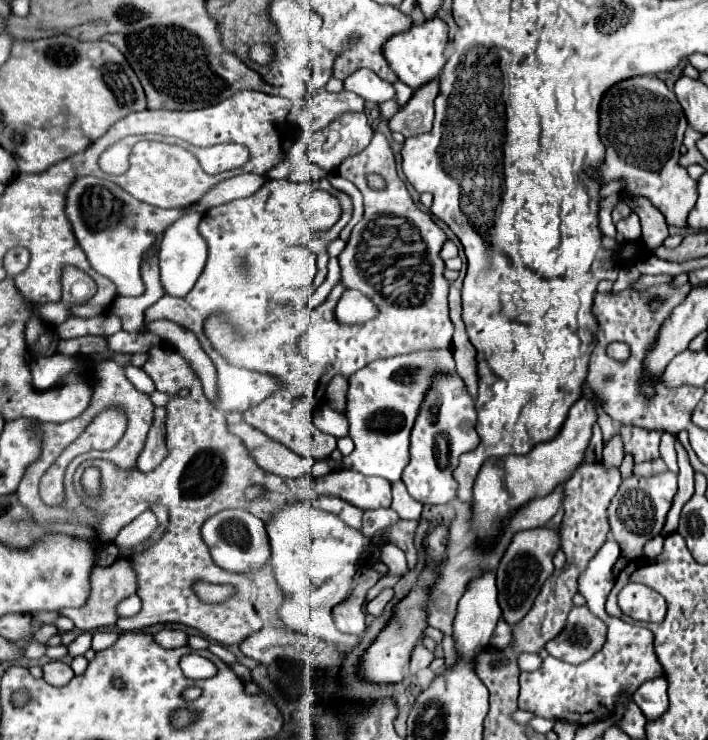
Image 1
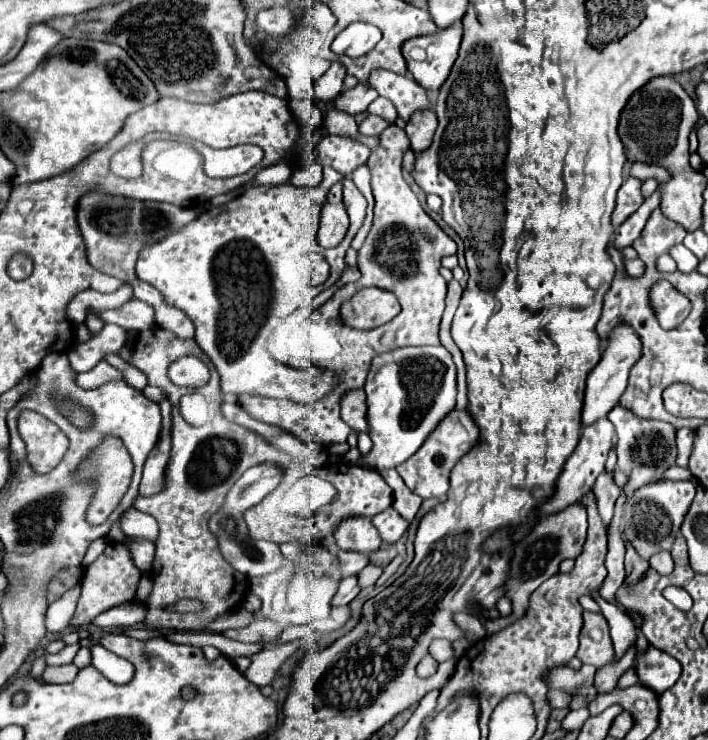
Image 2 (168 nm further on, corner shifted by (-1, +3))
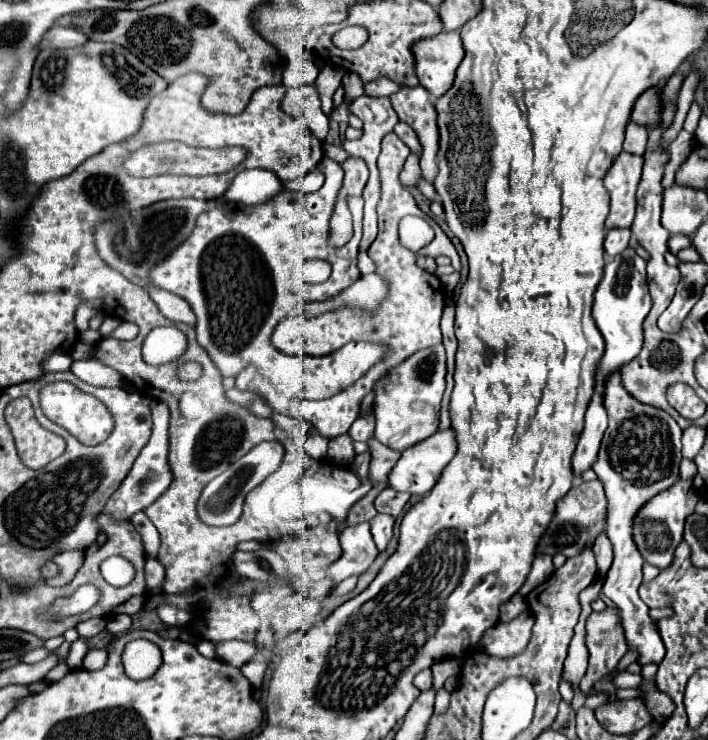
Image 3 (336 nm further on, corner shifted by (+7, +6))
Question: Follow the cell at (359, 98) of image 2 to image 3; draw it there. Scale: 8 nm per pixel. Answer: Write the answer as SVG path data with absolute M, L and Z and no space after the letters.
M378 78L366 84L366 94L368 96L392 96L396 90L400 90L400 84L388 80L388 78Z

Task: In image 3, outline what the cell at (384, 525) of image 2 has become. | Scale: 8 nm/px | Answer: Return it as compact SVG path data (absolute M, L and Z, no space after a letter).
M376 514L370 520L370 526L372 526L372 536L374 536L378 550L380 552L386 550L390 538L392 538L392 530L394 530L394 518L388 514Z

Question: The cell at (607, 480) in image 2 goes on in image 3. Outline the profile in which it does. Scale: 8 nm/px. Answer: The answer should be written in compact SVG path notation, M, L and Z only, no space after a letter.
M606 534L596 538L596 544L592 546L592 552L596 556L596 564L598 564L598 574L604 578L604 574L608 572L610 564L612 564L612 544L608 540Z

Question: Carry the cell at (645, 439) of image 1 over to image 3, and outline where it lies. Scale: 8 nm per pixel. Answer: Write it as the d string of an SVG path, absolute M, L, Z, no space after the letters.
M620 372L612 374L612 378L604 382L604 404L608 410L610 426L602 438L602 446L596 462L592 464L592 470L604 484L608 498L606 534L614 546L614 562L608 570L602 592L618 606L626 640L630 648L640 652L640 664L660 664L664 658L664 642L660 638L656 620L652 620L648 614L650 608L638 596L638 586L642 584L644 558L640 550L636 550L632 538L632 522L640 512L640 506L644 506L644 502L648 502L662 490L668 490L680 480L678 466L682 460L682 428L668 412L642 404L636 398L630 398L628 390L624 390L620 382Z

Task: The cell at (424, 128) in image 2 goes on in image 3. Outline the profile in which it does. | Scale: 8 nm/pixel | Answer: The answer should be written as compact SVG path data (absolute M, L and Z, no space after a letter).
M410 154L410 158L404 164L404 170L400 174L400 182L404 186L412 186L414 188L414 186L418 186L420 178L422 178L422 172L420 172L420 166L418 166L418 156Z

